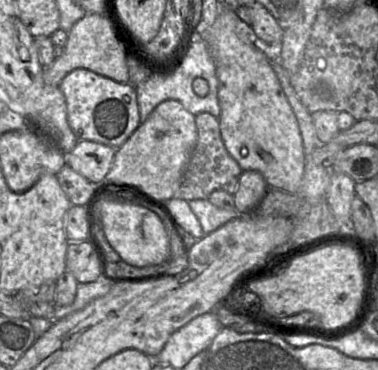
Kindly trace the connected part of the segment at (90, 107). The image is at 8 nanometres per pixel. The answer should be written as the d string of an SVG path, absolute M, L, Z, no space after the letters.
M78 68L59 84L67 107L68 124L79 140L89 140L119 148L141 124L137 93L130 83L119 83L90 70Z

